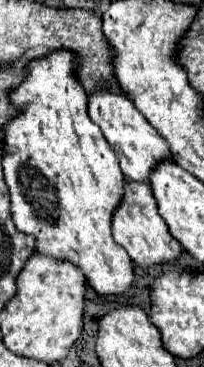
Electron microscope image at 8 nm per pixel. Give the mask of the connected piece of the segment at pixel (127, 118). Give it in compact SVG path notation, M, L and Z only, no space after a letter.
M100 90L90 96L88 100L88 116L100 126L102 134L106 136L108 144L120 158L120 168L124 172L126 180L144 182L150 184L150 172L164 160L172 158L172 152L166 144L166 140L154 130L154 126L136 110L130 98L122 94L112 94L106 90Z

